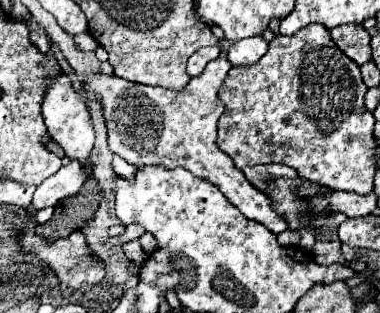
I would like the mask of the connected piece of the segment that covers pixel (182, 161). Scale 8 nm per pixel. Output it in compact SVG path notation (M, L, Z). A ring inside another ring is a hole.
M217 57L207 63L201 75L193 77L183 91L169 91L163 87L147 87L115 75L91 73L85 79L85 89L99 97L103 107L103 119L107 127L109 149L123 157L135 167L143 165L163 165L165 169L183 167L195 177L207 179L217 185L221 193L233 203L247 219L263 223L273 233L287 229L287 223L271 209L271 201L259 189L255 189L243 175L235 169L233 161L217 147L217 121L223 115L223 103L217 93L231 69L225 57Z

